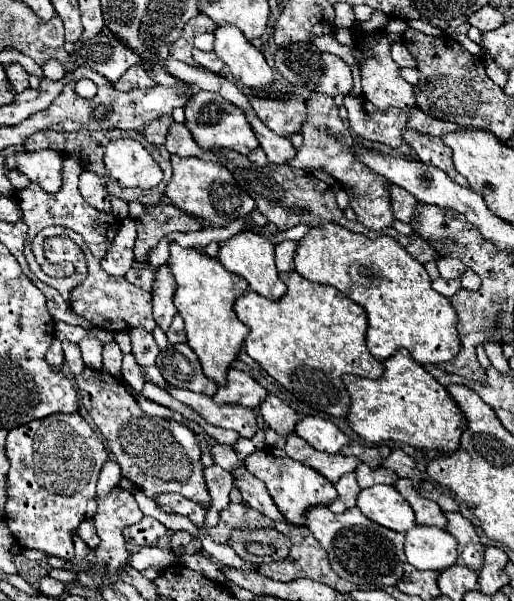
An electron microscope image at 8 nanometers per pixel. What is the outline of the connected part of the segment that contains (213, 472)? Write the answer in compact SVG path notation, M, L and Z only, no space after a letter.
M210 465L204 469L204 479L208 485L208 491L212 495L212 507L206 514L206 527L214 526L219 521L219 512L230 503L228 495L234 487L234 479L230 471L224 471L218 465Z

